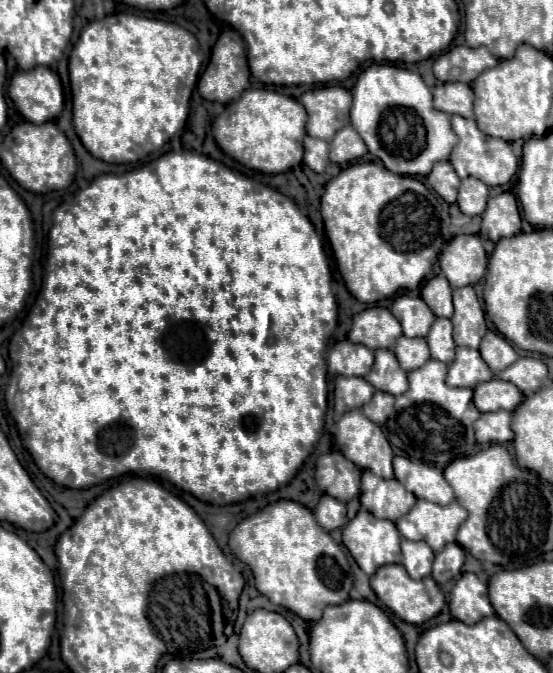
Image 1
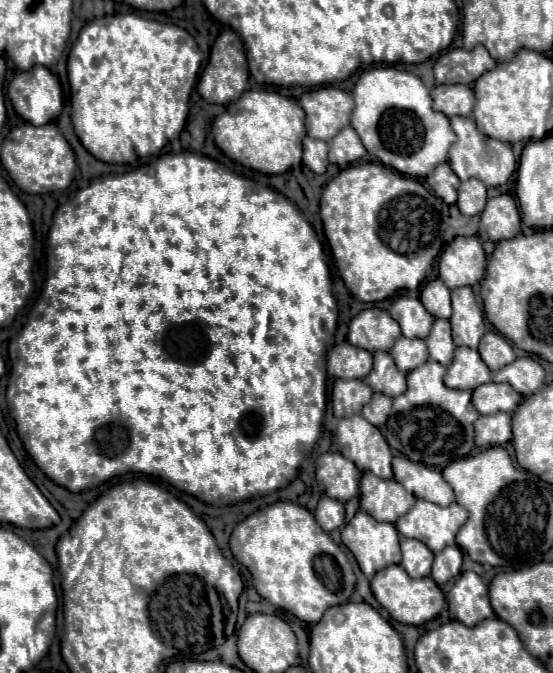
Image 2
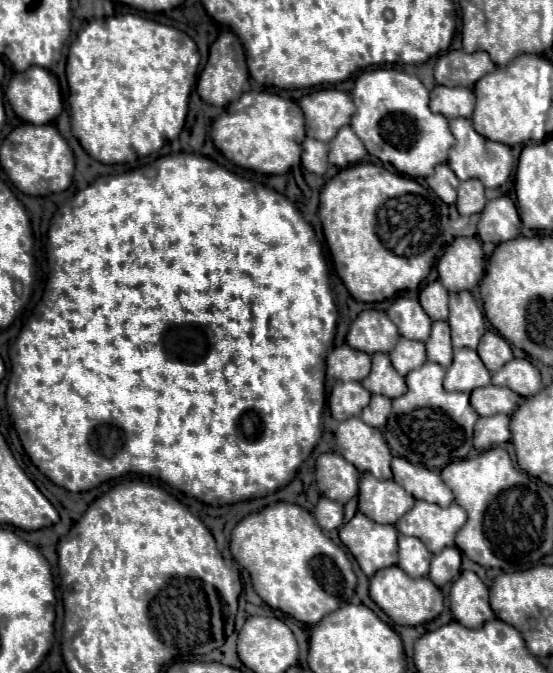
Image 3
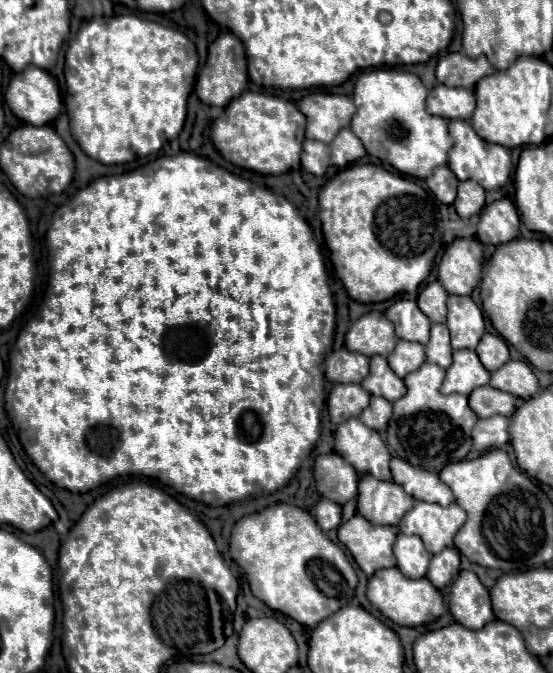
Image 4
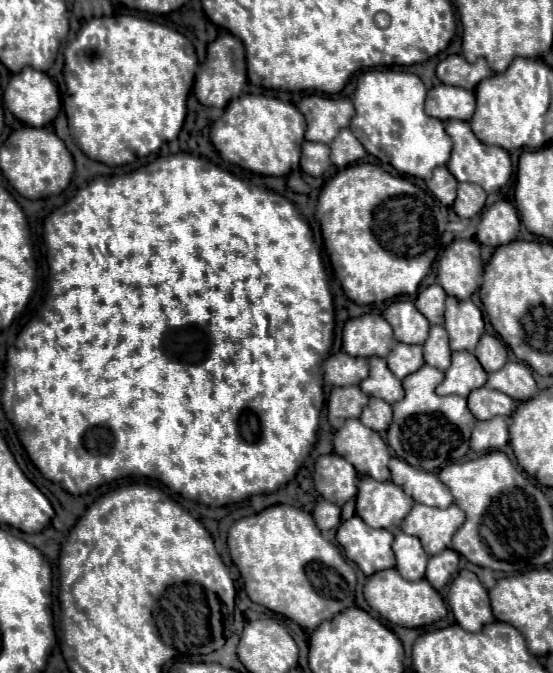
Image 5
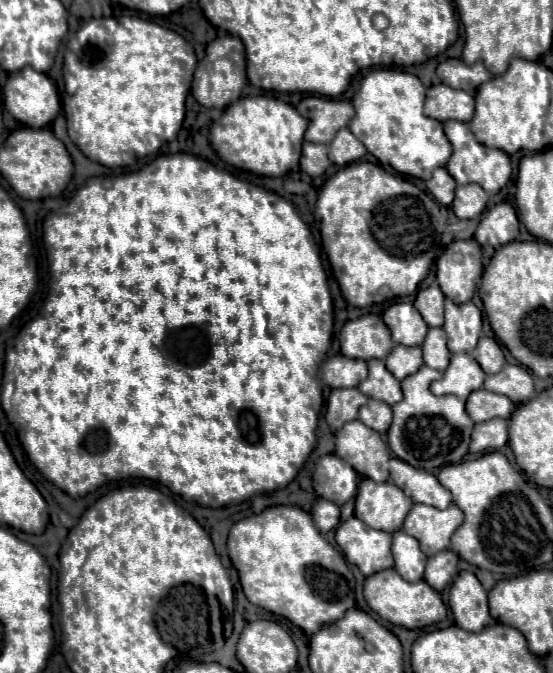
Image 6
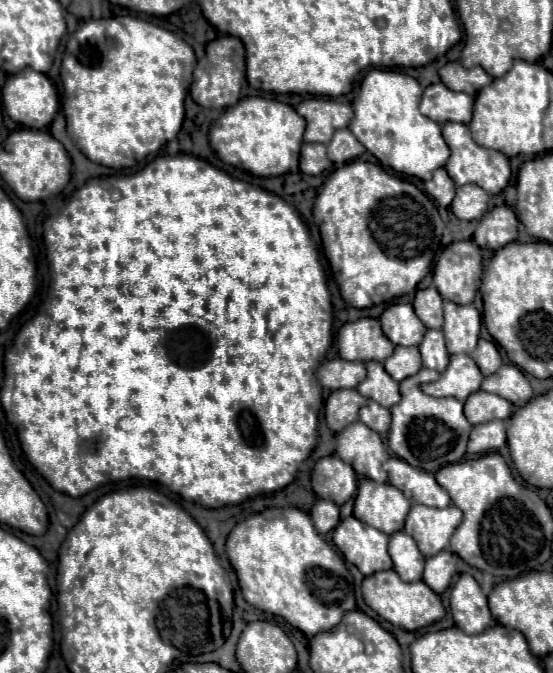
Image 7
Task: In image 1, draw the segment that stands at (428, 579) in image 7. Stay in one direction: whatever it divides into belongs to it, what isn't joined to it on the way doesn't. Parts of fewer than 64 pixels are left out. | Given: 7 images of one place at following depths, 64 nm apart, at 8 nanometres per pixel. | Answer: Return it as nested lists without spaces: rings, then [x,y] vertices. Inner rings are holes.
[[[456,542],[446,544],[446,548],[436,554],[436,560],[432,566],[432,578],[438,584],[456,580],[456,578],[460,578],[462,564],[464,564],[464,550]]]

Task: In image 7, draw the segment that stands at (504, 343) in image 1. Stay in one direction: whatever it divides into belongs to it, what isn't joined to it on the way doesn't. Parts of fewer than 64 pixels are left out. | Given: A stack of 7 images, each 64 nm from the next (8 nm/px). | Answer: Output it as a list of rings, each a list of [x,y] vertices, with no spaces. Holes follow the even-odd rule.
[[[482,338],[478,340],[478,346],[472,354],[472,360],[478,364],[478,368],[484,376],[490,376],[492,372],[496,372],[502,366],[502,358],[500,358],[496,344],[490,340],[482,340]]]

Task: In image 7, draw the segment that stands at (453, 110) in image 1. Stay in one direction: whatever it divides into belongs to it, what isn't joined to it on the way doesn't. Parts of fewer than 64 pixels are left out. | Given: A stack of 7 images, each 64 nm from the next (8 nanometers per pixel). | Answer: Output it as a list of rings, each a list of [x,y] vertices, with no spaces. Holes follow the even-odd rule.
[[[438,82],[424,90],[420,112],[438,124],[444,122],[468,124],[472,120],[472,106],[474,106],[472,96],[464,92],[452,92],[442,82]]]

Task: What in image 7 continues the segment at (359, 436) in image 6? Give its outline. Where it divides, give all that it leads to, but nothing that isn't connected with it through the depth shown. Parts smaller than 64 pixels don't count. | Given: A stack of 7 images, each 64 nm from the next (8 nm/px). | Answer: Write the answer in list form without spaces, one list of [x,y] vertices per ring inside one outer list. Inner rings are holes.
[[[356,422],[336,434],[336,456],[350,464],[358,476],[374,482],[386,482],[386,470],[382,464],[390,458],[378,432],[366,424]]]

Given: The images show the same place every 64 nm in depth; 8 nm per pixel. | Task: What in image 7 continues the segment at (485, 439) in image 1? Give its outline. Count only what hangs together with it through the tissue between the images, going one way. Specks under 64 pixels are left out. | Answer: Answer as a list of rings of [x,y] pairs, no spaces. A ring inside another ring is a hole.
[[[490,420],[484,424],[478,424],[470,432],[468,452],[470,454],[484,454],[494,452],[506,444],[506,426],[502,420]]]

